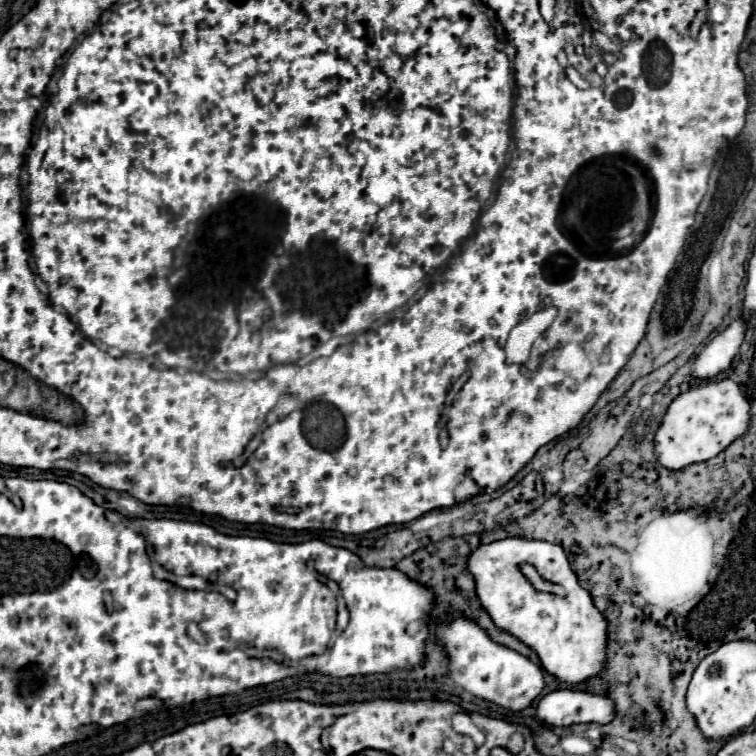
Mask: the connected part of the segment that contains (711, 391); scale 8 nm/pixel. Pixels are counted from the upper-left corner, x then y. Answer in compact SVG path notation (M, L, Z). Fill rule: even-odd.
M702 380L680 392L666 408L666 414L654 432L654 452L668 470L682 470L688 464L704 462L720 454L734 440L742 438L752 422L752 404L730 380Z

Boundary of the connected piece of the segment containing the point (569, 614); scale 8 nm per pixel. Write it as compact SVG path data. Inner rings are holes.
M504 538L476 546L466 560L466 568L476 582L476 596L494 624L532 648L548 674L568 686L576 686L604 670L608 660L608 620L594 606L590 592L578 584L562 546L528 538ZM520 562L536 566L540 576L560 584L566 596L536 592L520 574Z

